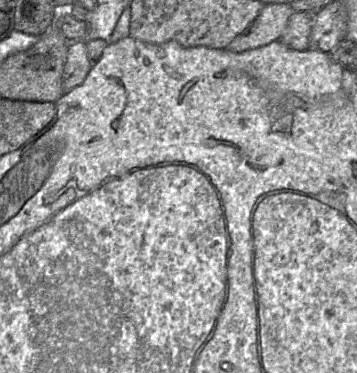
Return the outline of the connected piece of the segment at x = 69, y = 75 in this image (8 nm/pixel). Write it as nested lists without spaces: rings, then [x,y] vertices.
[[[70,42],[62,74],[63,92],[69,92],[82,84],[91,67],[86,52],[86,42]]]

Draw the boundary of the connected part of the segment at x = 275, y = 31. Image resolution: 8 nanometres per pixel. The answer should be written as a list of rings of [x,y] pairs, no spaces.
[[[288,3],[266,4],[258,17],[243,33],[238,35],[226,48],[219,49],[227,49],[231,52],[245,52],[247,50],[260,48],[274,41],[278,41],[288,24],[290,16],[293,13],[294,10]]]

